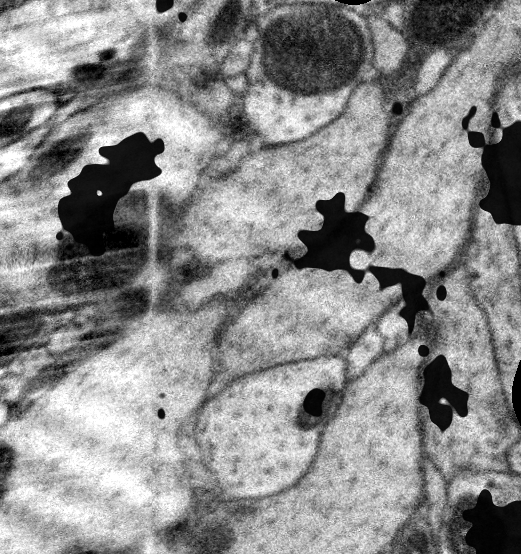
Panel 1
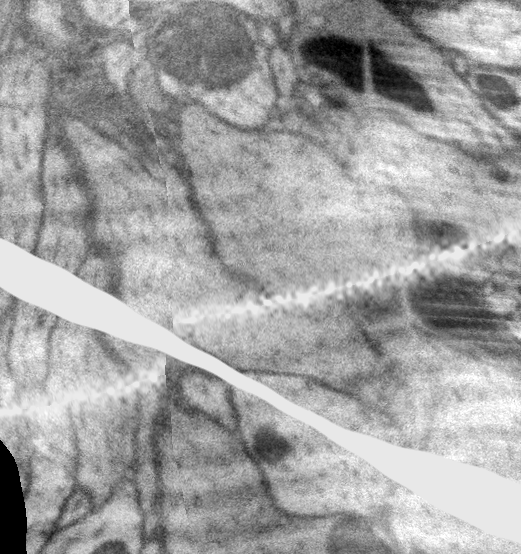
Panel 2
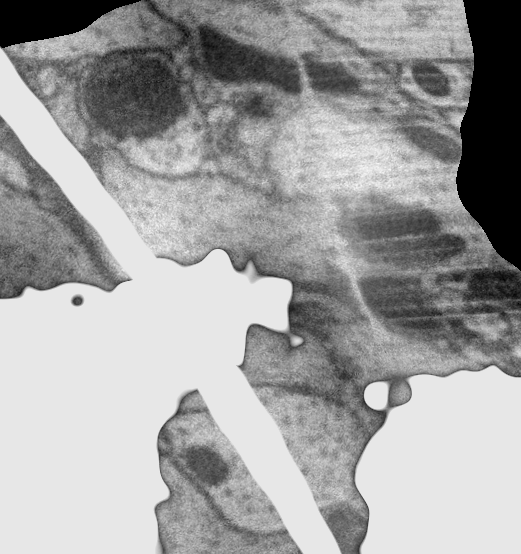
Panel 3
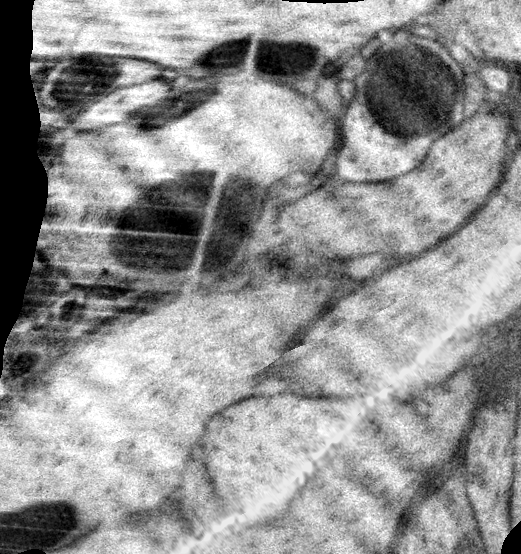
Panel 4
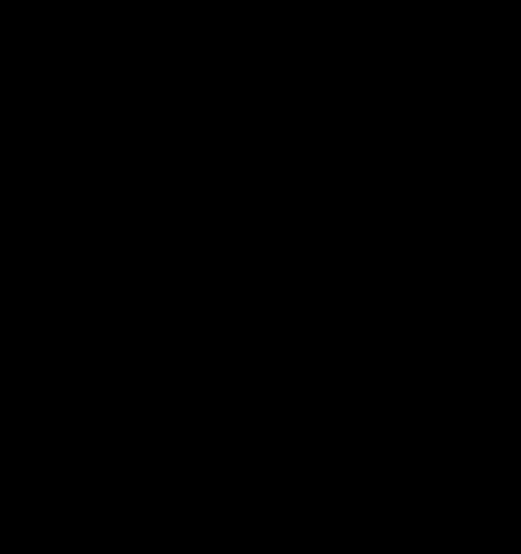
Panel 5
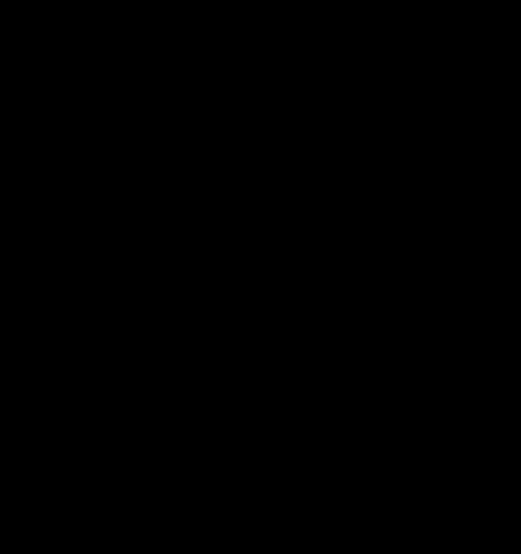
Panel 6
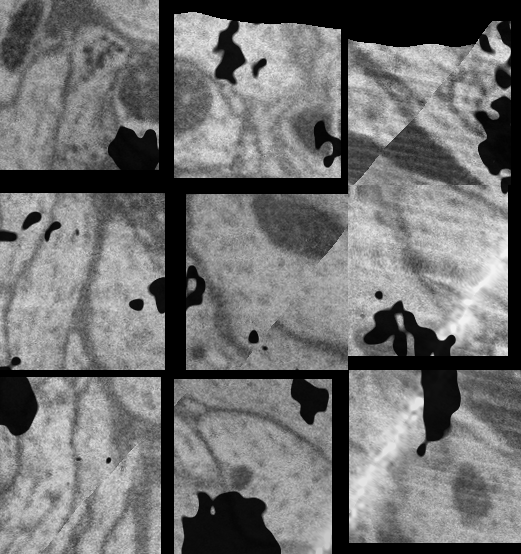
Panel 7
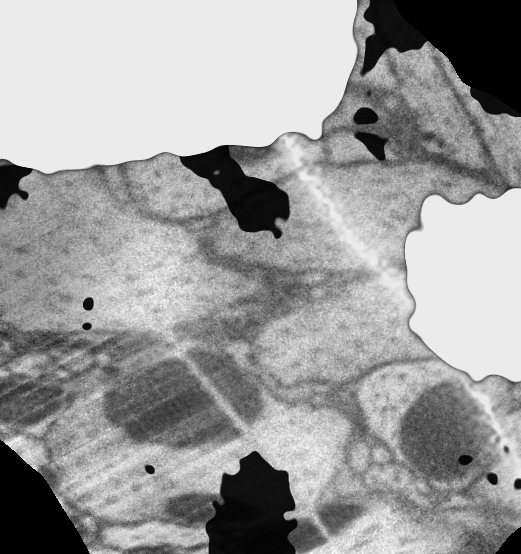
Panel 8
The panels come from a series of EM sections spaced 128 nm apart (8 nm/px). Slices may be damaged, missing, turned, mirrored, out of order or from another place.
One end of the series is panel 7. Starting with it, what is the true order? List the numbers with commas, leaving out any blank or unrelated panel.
7, 2, 3, 1, 8, 4

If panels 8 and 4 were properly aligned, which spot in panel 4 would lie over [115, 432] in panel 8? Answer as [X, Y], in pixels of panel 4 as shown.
[101, 226]

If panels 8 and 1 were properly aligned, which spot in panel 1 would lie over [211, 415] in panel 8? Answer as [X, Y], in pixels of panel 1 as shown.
[136, 212]

